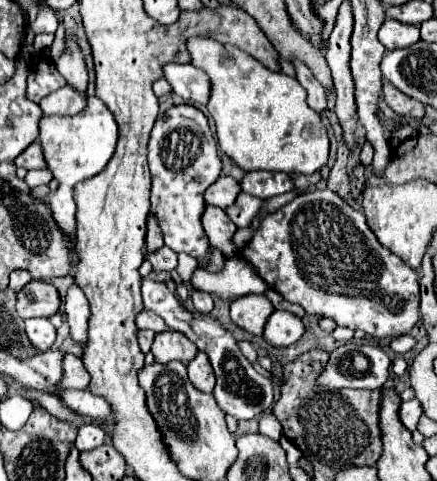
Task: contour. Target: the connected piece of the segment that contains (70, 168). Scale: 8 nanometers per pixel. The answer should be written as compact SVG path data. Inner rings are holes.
M89 97L89 103L85 111L73 115L73 117L61 117L55 115L51 121L45 121L41 117L39 121L39 143L43 149L43 157L47 167L51 169L53 177L59 181L59 187L55 193L49 195L49 205L51 205L51 215L59 227L59 231L65 235L65 239L71 241L71 273L75 275L79 255L75 249L77 243L77 225L75 225L75 201L73 201L73 187L79 181L95 177L111 159L115 145L117 145L117 123L111 115L111 111L101 103L99 97Z

